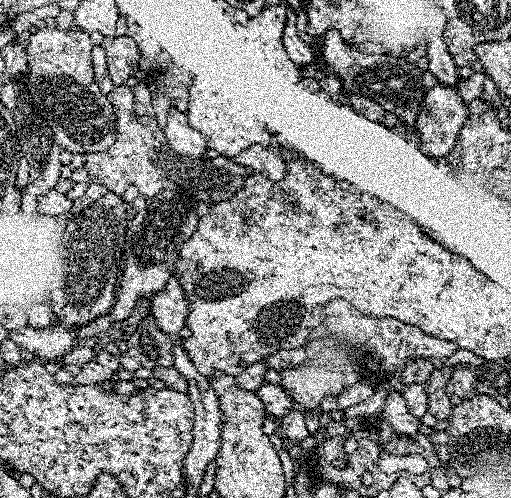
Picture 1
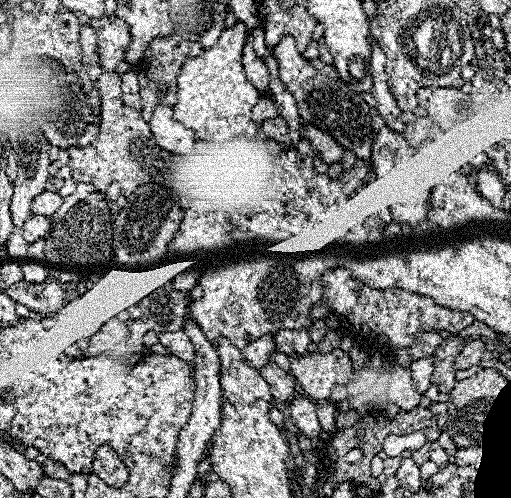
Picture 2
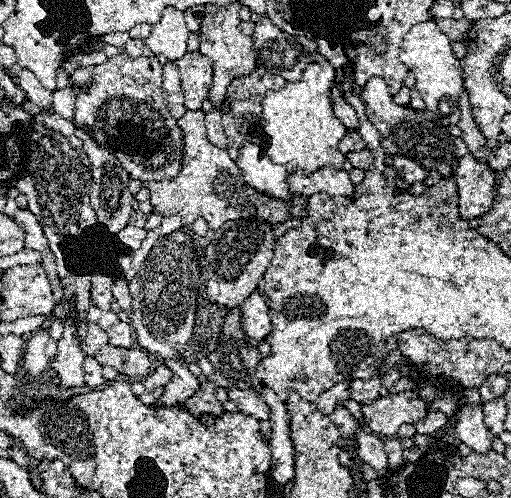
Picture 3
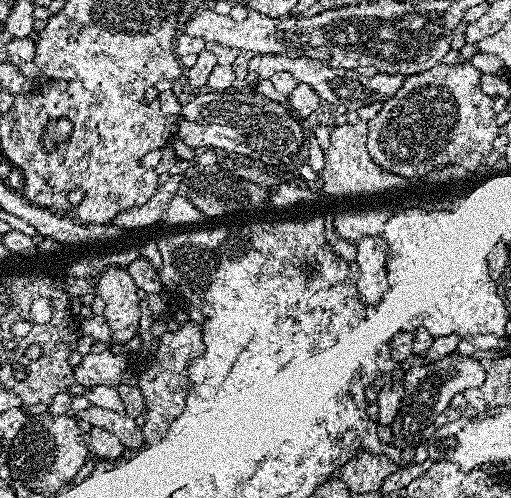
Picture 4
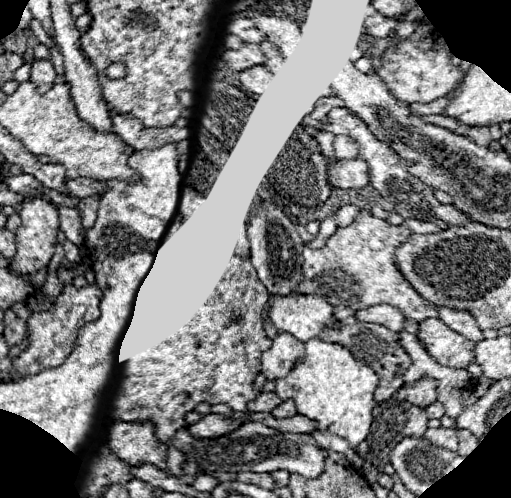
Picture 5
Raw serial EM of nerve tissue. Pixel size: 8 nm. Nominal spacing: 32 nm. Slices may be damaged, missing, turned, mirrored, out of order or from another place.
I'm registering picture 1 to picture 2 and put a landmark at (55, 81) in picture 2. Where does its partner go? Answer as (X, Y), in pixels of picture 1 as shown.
(67, 94)

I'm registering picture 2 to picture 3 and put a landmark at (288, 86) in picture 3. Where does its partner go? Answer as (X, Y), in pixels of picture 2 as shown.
(204, 53)

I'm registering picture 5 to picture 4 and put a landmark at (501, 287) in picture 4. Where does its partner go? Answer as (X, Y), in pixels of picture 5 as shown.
(377, 409)

